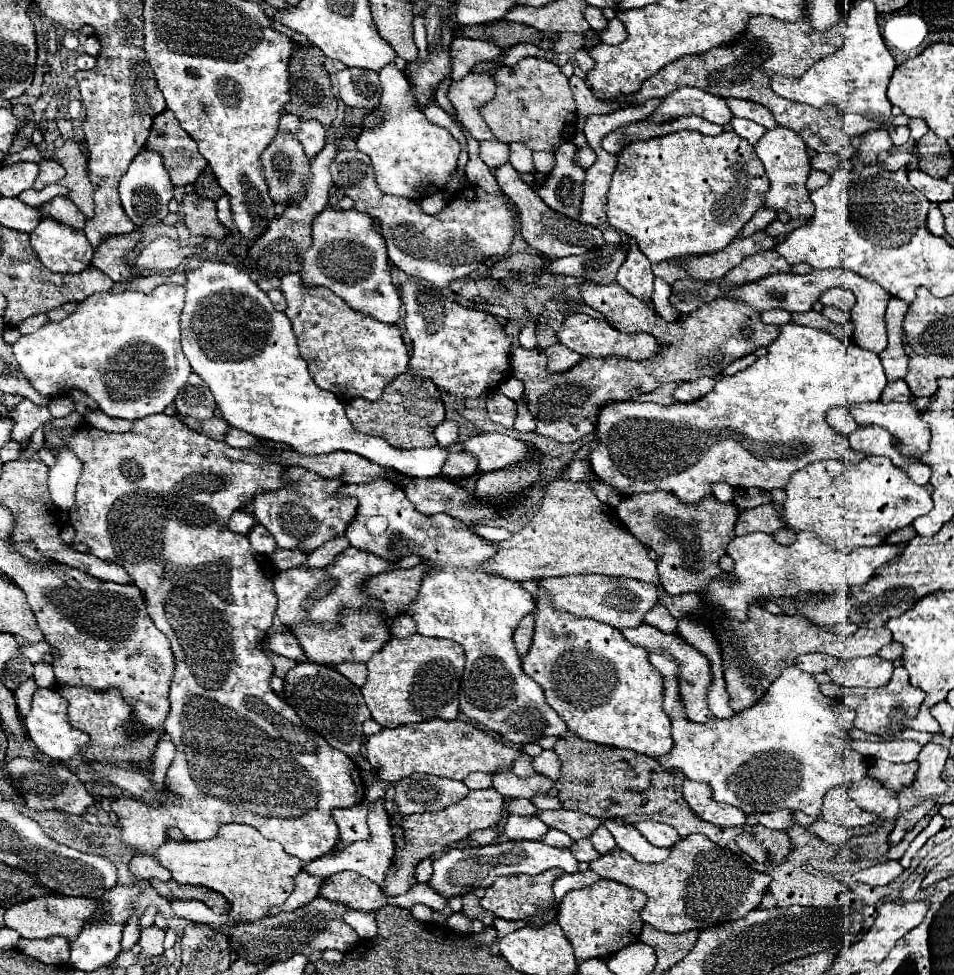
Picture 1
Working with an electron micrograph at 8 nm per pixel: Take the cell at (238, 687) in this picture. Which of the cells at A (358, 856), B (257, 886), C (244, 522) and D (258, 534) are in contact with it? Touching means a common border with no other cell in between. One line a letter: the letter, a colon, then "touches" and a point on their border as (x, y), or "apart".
A: touches (323, 855)
B: touches (258, 831)
C: touches (228, 522)
D: touches (255, 550)

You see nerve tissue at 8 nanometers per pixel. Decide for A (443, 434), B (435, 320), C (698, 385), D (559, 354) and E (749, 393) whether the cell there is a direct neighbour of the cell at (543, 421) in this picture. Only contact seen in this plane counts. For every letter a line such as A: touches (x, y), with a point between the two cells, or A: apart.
A: apart
B: touches (509, 361)
C: touches (698, 378)
D: touches (558, 372)
E: touches (604, 404)

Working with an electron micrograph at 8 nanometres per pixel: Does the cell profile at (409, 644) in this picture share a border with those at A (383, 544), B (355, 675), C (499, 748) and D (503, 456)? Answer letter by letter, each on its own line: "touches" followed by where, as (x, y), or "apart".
A: touches (464, 664)
B: touches (366, 675)
C: touches (420, 722)
D: apart

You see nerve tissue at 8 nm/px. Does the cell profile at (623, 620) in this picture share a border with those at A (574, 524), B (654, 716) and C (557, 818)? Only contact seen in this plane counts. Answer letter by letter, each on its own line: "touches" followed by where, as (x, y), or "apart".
A: touches (602, 574)
B: touches (572, 614)
C: apart

